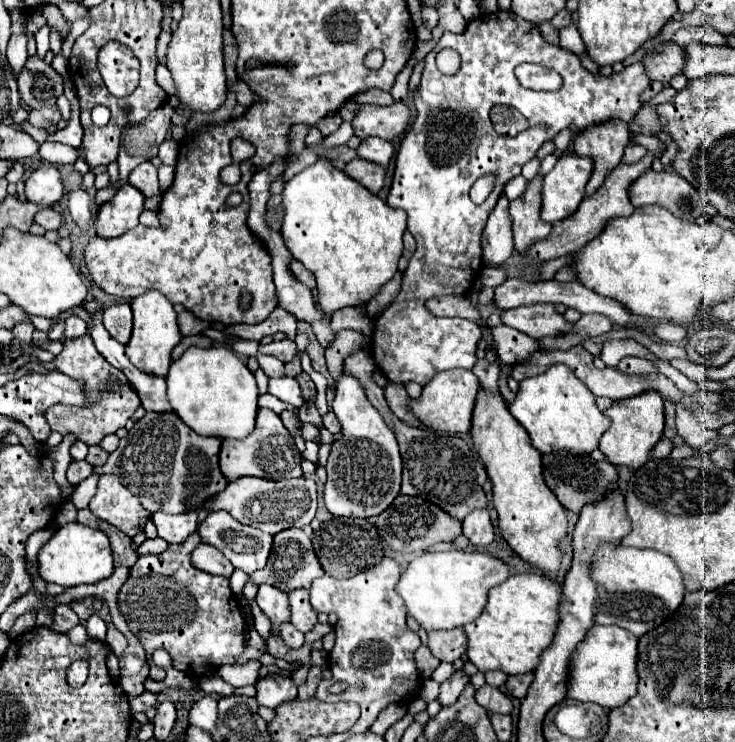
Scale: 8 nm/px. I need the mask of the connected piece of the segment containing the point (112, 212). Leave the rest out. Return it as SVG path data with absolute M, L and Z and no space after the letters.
M129 184L119 188L113 200L105 202L99 208L99 214L95 220L97 236L117 238L127 230L135 228L139 224L139 214L143 212L143 202L145 202L145 196L137 188Z

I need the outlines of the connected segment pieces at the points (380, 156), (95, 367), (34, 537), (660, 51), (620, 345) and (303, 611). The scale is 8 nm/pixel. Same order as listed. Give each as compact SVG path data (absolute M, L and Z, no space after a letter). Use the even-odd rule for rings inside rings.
M365 138L357 148L357 156L369 162L375 162L379 166L387 166L393 156L393 146L381 138Z
M89 334L79 338L67 338L63 340L63 352L55 358L55 368L71 378L81 378L87 382L87 396L93 400L93 408L73 408L73 406L53 406L47 412L47 422L51 430L59 432L61 436L73 434L77 440L83 440L85 444L99 444L103 436L117 432L125 426L125 422L133 416L133 412L141 406L139 396L129 388L127 378L111 366L95 348Z
M43 528L43 530L37 530L33 532L29 538L27 538L27 560L31 562L37 562L37 552L41 550L41 546L53 536L53 532L49 528Z
M665 42L665 44L659 44L651 56L649 54L643 56L641 62L645 64L645 70L651 80L659 80L667 84L675 74L683 72L685 54L679 44Z
M609 340L603 342L601 348L601 360L605 366L617 366L621 358L625 356L637 356L637 358L647 358L647 360L657 360L653 352L649 352L645 346L641 346L637 340Z
M293 590L289 592L289 602L291 602L291 624L301 632L309 632L317 624L317 612L309 602L309 592Z

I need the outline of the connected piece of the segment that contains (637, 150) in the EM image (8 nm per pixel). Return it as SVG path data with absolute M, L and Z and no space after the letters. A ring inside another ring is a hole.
M629 144L629 146L625 148L625 154L623 154L621 164L635 164L635 162L639 162L639 160L641 160L645 154L647 154L647 150L645 150L643 146Z

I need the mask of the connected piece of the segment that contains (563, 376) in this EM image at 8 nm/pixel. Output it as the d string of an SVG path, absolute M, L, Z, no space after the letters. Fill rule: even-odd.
M565 364L553 366L533 378L525 378L519 384L515 400L509 404L509 412L529 432L531 444L541 454L553 450L589 454L599 446L599 438L611 424L611 420L599 412L589 388L585 388L585 384L581 384L581 380L577 380L573 370Z

